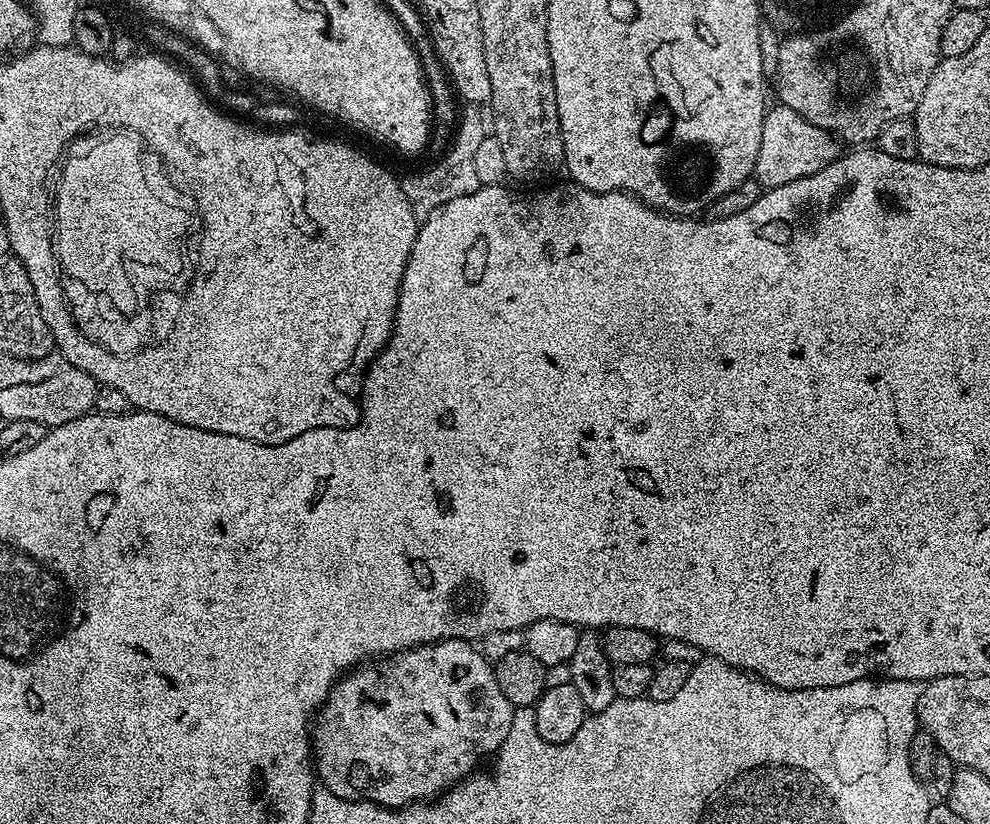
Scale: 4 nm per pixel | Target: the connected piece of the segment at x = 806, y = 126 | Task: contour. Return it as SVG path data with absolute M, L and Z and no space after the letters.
M777 103L775 107L769 107L764 113L762 142L758 145L754 173L754 179L764 190L786 186L786 182L794 182L798 178L818 174L818 170L830 166L830 162L834 162L842 152L837 137L832 133L814 126L809 120L790 110L790 106Z

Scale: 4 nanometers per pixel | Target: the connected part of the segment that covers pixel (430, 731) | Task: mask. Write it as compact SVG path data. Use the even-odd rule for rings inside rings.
M435 640L432 644L420 644L416 648L391 653L383 657L382 662L368 662L341 675L329 690L327 700L320 705L310 732L310 748L314 753L319 783L327 788L330 794L338 794L338 798L369 800L372 804L379 804L381 808L405 808L407 804L439 797L477 771L479 764L476 763L479 760L487 761L495 757L502 742L506 742L506 734L510 734L513 711L514 705L506 698L506 694L502 694L498 686L493 665L475 643L467 640Z

